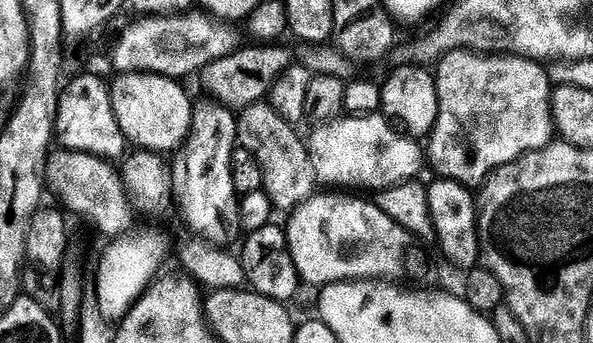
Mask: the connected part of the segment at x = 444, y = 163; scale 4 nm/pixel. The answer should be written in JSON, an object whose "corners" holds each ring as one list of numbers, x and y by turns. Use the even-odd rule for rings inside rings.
{"corners":[[467,50,444,56,434,68,438,90,438,118,432,135,426,140,426,160,430,168,432,164,435,175,465,186,480,186,497,168,515,164,527,152,536,152,553,143,554,84,548,81,544,68,543,63,531,58,491,58]]}

